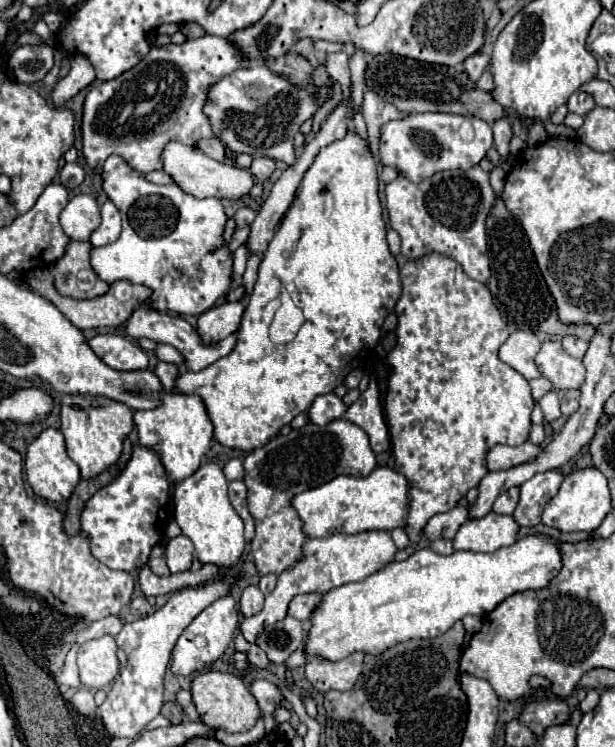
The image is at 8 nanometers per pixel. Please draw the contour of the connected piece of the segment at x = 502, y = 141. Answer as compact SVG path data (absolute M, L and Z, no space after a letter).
M506 116L500 118L500 120L496 120L492 124L492 130L494 130L494 146L500 152L500 156L506 158L508 152L510 152L510 140L514 138L514 130L512 130L510 120Z

